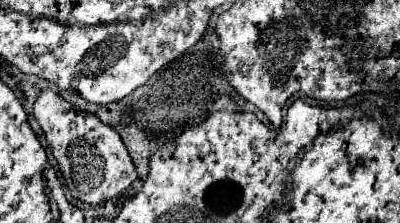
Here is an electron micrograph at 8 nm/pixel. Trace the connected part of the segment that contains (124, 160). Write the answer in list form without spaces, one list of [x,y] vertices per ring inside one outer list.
[[[42,90],[34,102],[34,116],[42,126],[50,148],[60,150],[60,160],[56,162],[74,198],[88,204],[102,204],[114,196],[120,196],[136,180],[136,168],[122,138],[94,114],[84,112],[82,116],[82,112],[78,112],[62,96],[52,90]]]

